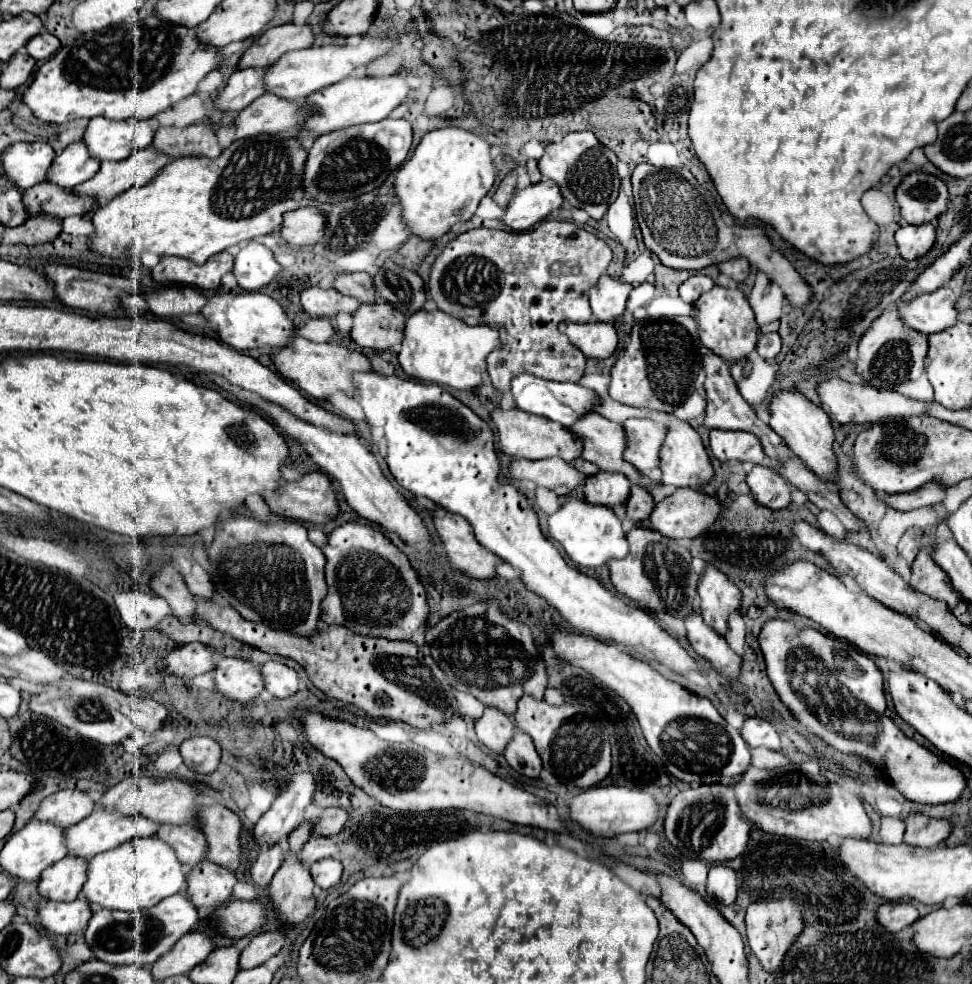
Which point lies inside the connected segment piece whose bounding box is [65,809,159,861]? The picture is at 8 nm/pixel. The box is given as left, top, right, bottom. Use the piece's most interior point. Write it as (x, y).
(101, 831)

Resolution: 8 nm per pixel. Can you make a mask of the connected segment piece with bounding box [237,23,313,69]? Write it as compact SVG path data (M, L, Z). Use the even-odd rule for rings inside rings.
M279 25L279 27L269 27L263 35L259 35L241 55L237 69L247 69L247 67L267 67L279 59L279 55L295 49L305 49L311 47L313 43L313 31L307 25Z

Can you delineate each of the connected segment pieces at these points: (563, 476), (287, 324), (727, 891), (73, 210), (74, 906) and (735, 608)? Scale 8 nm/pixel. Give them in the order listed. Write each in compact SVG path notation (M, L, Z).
M549 457L541 461L513 461L511 477L547 487L557 495L569 495L585 479L583 473L579 473L571 463L563 461L561 457Z
M243 293L243 295L213 295L203 307L205 319L217 323L219 339L239 351L251 351L261 345L267 347L285 347L291 341L291 335L297 333L295 323L287 317L283 307L263 293Z
M711 865L707 879L707 895L715 897L723 905L731 905L737 897L737 879L733 869L725 865Z
M47 181L27 189L23 193L23 205L29 217L35 217L39 213L63 221L71 215L87 215L95 205L91 199L75 199L67 189L55 187Z
M75 899L71 903L47 901L39 907L39 925L51 935L71 935L87 927L91 919L91 909L87 899Z
M707 565L707 569L701 575L701 581L699 581L699 607L703 611L705 623L709 627L713 627L719 635L725 635L727 633L729 615L741 611L741 591L727 579L727 575L723 575L715 567Z

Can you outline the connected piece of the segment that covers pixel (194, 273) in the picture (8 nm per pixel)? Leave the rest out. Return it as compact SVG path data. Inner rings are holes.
M227 251L213 255L205 265L195 265L193 261L181 257L163 257L159 265L153 269L153 279L161 285L185 283L211 291L219 289L221 277L231 269L233 269L233 257Z

